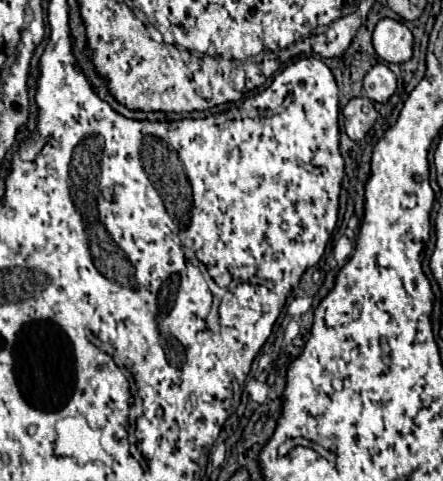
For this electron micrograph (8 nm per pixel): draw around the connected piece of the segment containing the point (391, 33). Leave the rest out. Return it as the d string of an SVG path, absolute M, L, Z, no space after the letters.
M383 18L373 30L373 48L385 62L403 64L411 58L413 34L403 22Z

